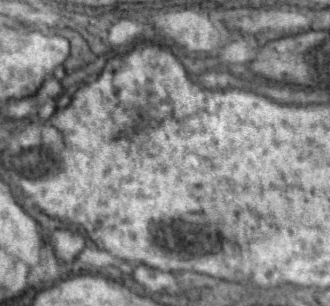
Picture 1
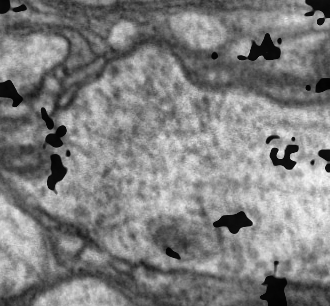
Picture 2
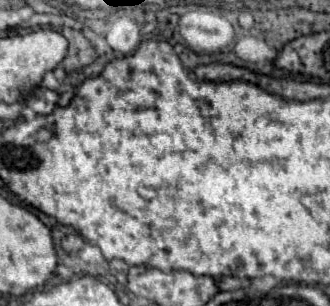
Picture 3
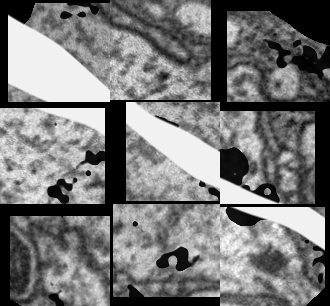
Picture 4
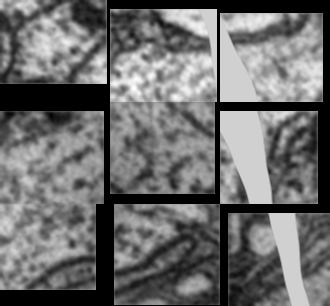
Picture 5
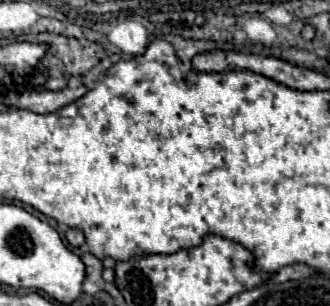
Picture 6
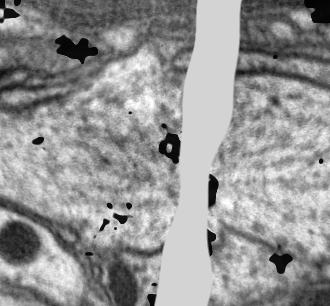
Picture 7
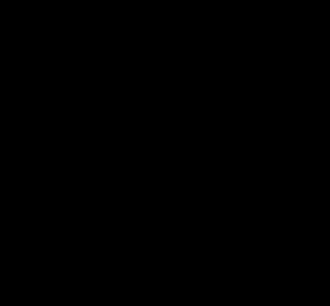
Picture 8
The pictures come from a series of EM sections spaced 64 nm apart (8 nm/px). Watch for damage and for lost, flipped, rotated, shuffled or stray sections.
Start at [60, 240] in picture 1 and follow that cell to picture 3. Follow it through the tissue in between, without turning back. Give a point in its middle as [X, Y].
[71, 243]

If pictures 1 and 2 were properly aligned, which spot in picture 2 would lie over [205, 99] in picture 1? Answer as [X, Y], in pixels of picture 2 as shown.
[205, 99]

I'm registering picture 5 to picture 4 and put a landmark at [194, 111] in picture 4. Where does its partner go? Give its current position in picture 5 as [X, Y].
[155, 169]

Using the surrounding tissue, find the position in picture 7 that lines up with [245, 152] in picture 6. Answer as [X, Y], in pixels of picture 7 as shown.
[264, 152]

